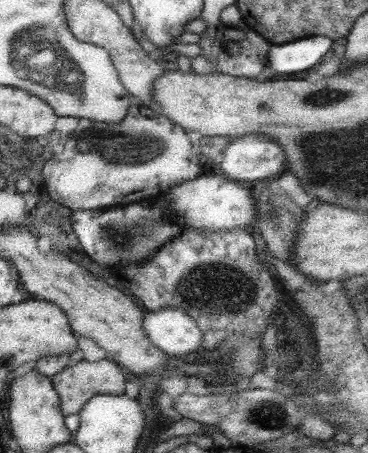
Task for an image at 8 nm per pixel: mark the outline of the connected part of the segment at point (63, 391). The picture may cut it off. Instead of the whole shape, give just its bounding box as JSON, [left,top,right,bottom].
[51,360,126,417]

